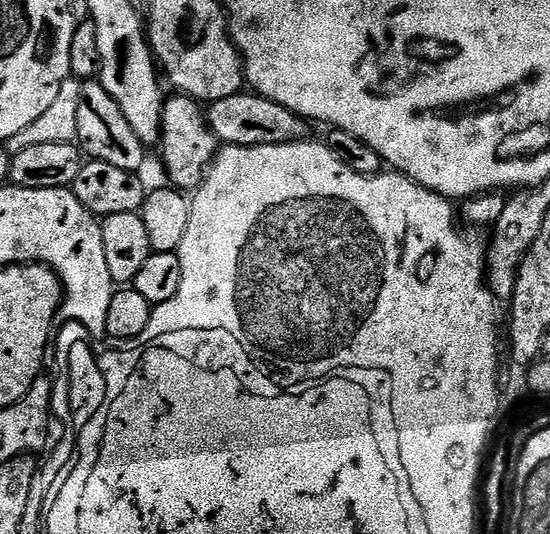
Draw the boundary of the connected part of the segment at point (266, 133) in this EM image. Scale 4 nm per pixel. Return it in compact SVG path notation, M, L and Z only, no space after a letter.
M241 90L230 98L211 101L207 105L206 115L210 130L217 141L224 146L278 146L279 144L299 144L307 141L309 121L294 110L261 96L252 90Z

